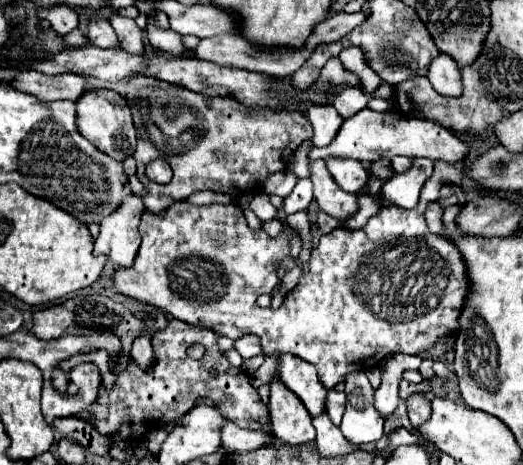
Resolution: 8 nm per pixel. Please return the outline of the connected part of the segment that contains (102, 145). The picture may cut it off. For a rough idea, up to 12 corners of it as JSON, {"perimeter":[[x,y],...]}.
{"perimeter":[[89,91],[77,123],[99,151],[117,161],[135,153],[127,99]]}

